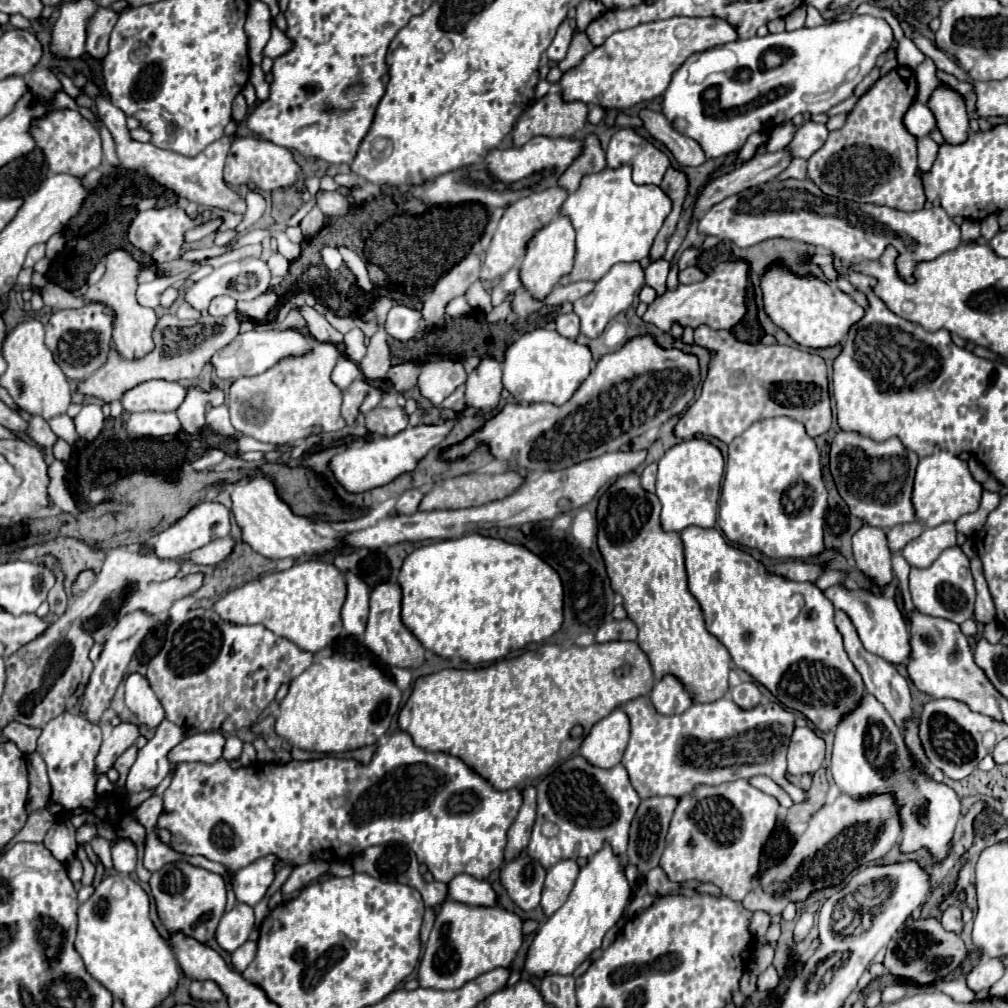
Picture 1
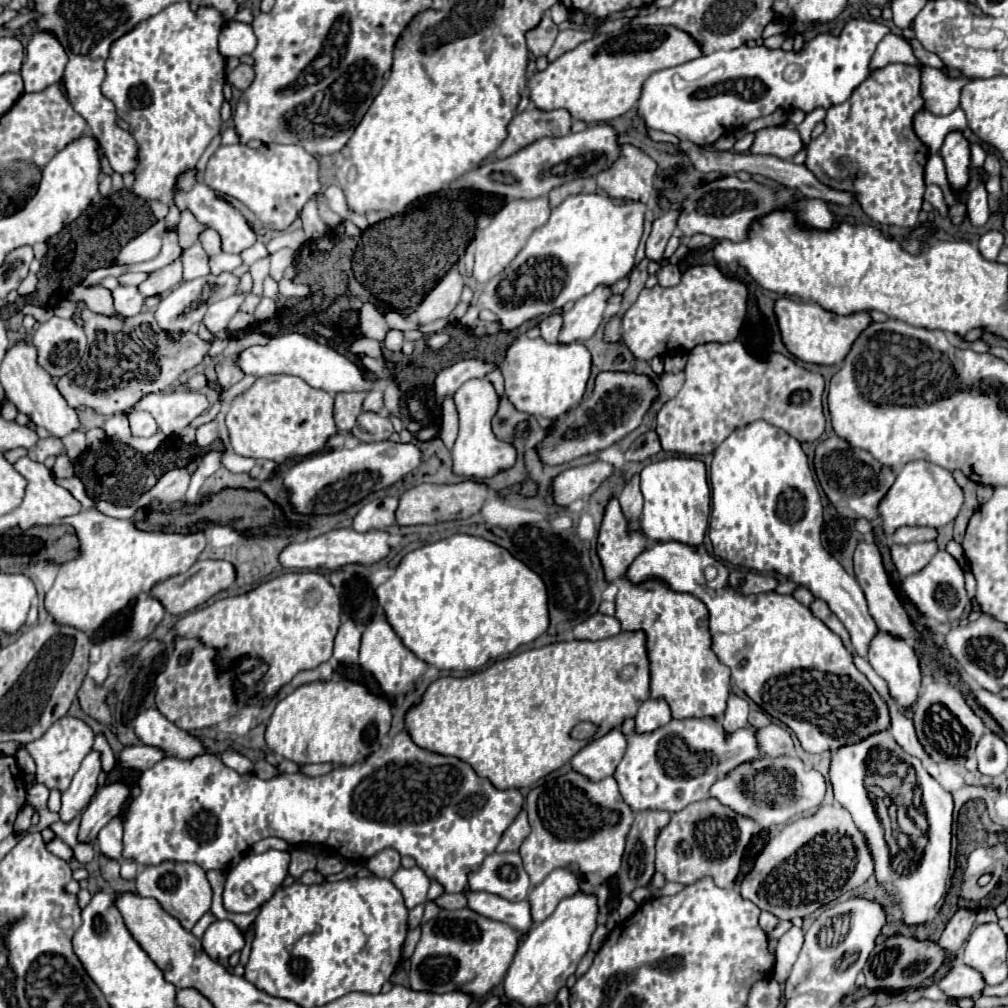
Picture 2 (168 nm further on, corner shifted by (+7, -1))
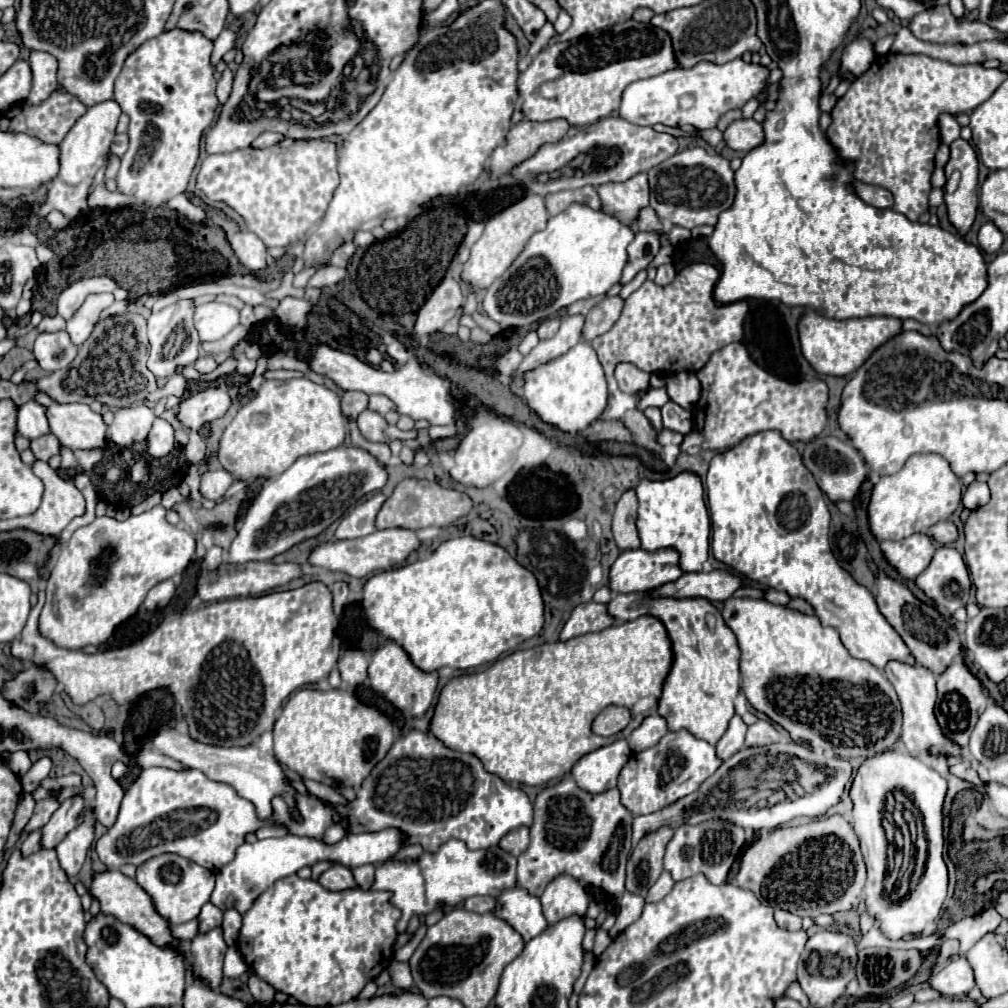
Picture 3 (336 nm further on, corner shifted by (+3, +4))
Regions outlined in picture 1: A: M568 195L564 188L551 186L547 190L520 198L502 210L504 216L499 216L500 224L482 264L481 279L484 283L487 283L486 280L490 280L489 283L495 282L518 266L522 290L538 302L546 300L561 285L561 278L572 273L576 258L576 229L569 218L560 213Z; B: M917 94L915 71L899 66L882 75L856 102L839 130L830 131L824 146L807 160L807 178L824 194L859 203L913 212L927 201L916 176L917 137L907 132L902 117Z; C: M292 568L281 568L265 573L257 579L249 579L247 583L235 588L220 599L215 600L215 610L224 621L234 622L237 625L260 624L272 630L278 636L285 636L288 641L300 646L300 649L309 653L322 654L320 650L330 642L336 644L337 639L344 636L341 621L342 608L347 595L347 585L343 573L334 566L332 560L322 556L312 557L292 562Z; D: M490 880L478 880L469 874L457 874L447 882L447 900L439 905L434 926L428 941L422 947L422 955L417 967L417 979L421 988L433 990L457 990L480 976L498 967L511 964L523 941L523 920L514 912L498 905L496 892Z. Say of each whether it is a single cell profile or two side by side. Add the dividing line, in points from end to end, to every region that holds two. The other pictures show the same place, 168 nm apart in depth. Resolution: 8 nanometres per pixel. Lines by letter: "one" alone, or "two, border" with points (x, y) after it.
A: two, border (559, 214), (542, 225), (525, 242), (525, 251), (518, 265)
B: one
C: one
D: two, border (447, 899), (454, 899), (472, 905), (497, 904)

